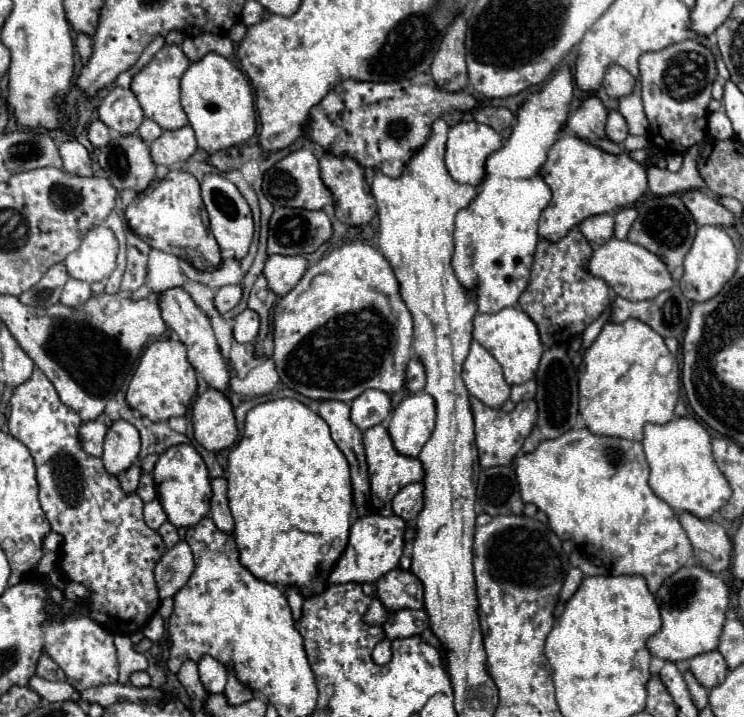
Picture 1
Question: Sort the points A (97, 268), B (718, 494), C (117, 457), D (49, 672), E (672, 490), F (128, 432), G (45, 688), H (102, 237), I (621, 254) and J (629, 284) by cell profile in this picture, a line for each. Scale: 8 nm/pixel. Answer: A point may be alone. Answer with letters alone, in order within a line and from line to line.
A H
B E
C F
D
G
I J

